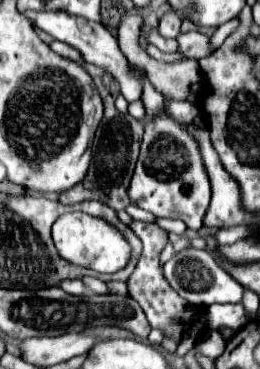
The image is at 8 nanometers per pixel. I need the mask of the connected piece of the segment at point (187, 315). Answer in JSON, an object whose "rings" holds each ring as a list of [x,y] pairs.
{"rings":[[[133,221],[133,223],[129,223],[129,227],[143,241],[143,253],[139,257],[135,271],[127,279],[127,289],[129,289],[129,295],[141,303],[151,327],[159,329],[165,337],[173,339],[177,345],[191,329],[197,329],[197,331],[207,329],[207,311],[193,309],[181,295],[177,295],[177,291],[171,289],[167,279],[163,277],[163,267],[161,267],[159,255],[167,243],[167,233],[163,229],[159,229],[155,223],[145,223],[145,221]]]}

